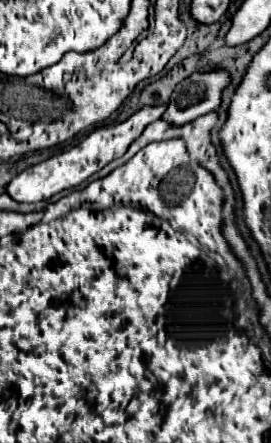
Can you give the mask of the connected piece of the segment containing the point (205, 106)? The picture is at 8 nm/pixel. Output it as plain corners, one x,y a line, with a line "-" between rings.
227,70
191,74
177,84
163,118
169,118
173,124
193,122
195,118
221,106
223,92
229,84
231,74

